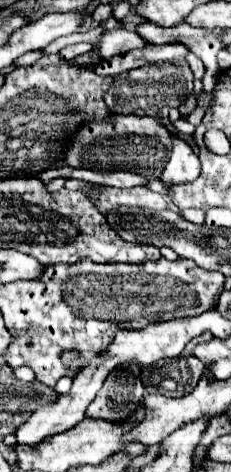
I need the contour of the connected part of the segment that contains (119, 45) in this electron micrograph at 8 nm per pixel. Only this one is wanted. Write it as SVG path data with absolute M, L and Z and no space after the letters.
M109 30L103 34L103 38L99 42L99 52L101 52L101 58L113 58L113 56L125 54L129 50L147 48L147 46L149 46L149 42L145 38L141 38L137 32Z

